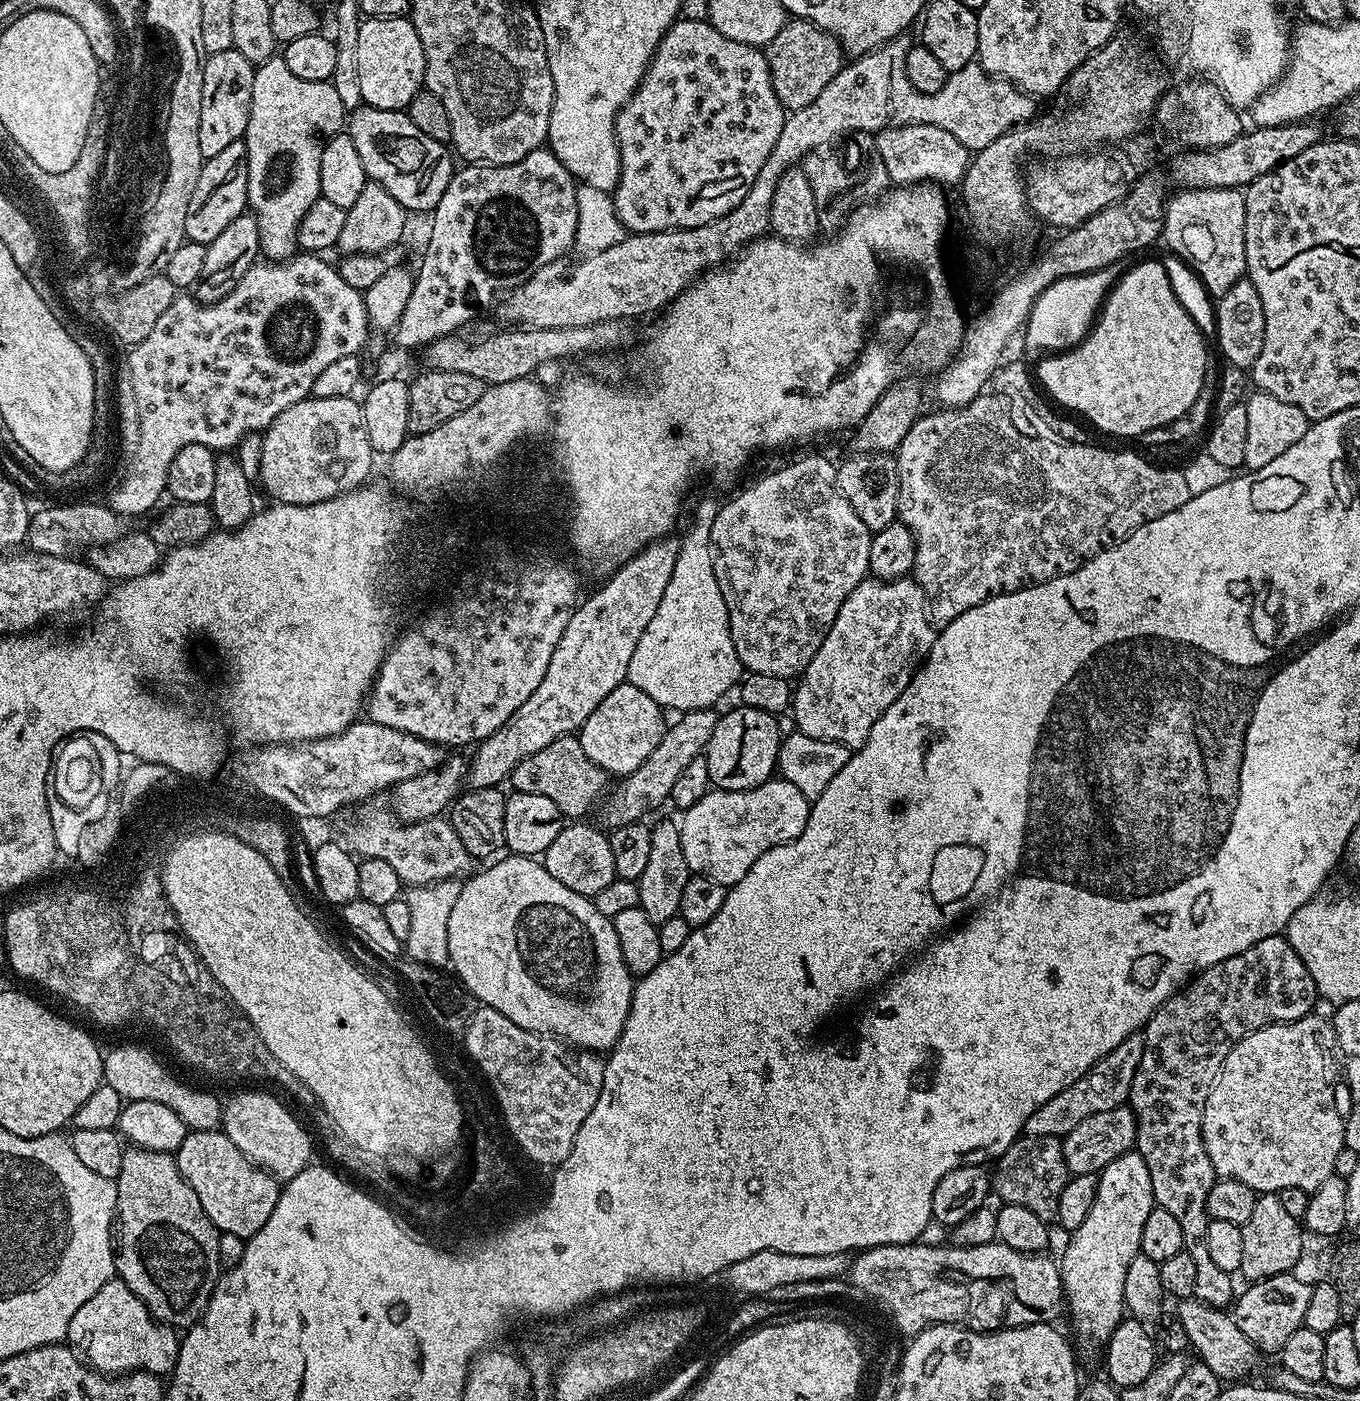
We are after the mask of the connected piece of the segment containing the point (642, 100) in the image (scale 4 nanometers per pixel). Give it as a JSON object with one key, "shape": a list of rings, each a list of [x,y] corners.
{"shape":[[[677,19],[666,30],[666,34],[660,39],[652,60],[641,78],[639,86],[632,97],[624,103],[624,108],[616,115],[616,141],[620,151],[620,177],[614,191],[611,193],[612,205],[616,207],[618,218],[624,224],[629,233],[634,232],[669,232],[675,228],[693,228],[694,226],[706,226],[718,218],[722,218],[734,206],[746,198],[746,194],[754,186],[758,178],[758,170],[770,158],[770,150],[774,150],[774,142],[778,142],[778,134],[782,134],[782,126],[786,109],[774,94],[774,86],[770,78],[768,57],[757,45],[734,42],[734,38],[726,38],[726,34],[718,34],[714,26],[707,20]]]}

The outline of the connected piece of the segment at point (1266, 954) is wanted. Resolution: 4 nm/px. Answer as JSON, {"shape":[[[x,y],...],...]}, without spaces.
{"shape":[[[1283,935],[1271,936],[1262,938],[1262,942],[1250,946],[1250,950],[1242,950],[1242,954],[1226,958],[1193,976],[1180,991],[1172,993],[1172,997],[1148,1019],[1142,1029],[1144,1053],[1127,1099],[1132,1113],[1136,1115],[1135,1151],[1146,1162],[1146,1170],[1150,1170],[1155,1207],[1167,1210],[1177,1220],[1178,1226],[1182,1226],[1184,1251],[1194,1258],[1194,1297],[1213,1308],[1224,1310],[1233,1303],[1234,1276],[1215,1265],[1210,1258],[1210,1249],[1206,1247],[1209,1221],[1206,1198],[1218,1179],[1204,1145],[1206,1098],[1216,1085],[1220,1068],[1233,1044],[1254,1030],[1265,1028],[1267,1024],[1285,1024],[1309,1015],[1315,1009],[1312,1008],[1315,1004],[1318,1004],[1318,997],[1310,970],[1302,966],[1302,958],[1294,954],[1294,948],[1287,938]]]}

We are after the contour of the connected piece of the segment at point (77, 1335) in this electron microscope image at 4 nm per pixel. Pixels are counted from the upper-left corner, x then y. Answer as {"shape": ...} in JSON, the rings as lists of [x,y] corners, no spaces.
{"shape":[[[113,1278],[70,1318],[67,1343],[86,1361],[89,1368],[113,1378],[129,1372],[153,1372],[158,1377],[171,1373],[180,1353],[177,1329],[162,1324],[148,1313],[142,1298],[118,1278]]]}

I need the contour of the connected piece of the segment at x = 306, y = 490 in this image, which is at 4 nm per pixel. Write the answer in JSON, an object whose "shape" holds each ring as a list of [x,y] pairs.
{"shape":[[[312,396],[307,400],[290,406],[290,410],[282,410],[278,418],[262,433],[262,462],[258,484],[273,497],[273,501],[281,504],[317,504],[334,500],[344,492],[352,492],[361,487],[369,479],[372,472],[374,453],[370,446],[370,438],[366,438],[366,422],[364,410],[359,399],[318,398]]]}

